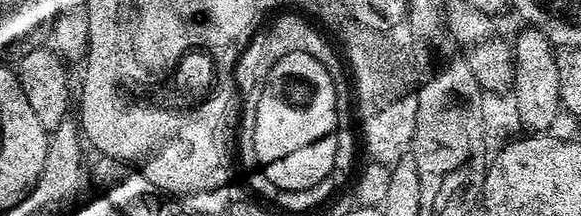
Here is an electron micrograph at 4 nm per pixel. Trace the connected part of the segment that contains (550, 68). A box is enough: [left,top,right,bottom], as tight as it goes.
[512,25,562,133]

